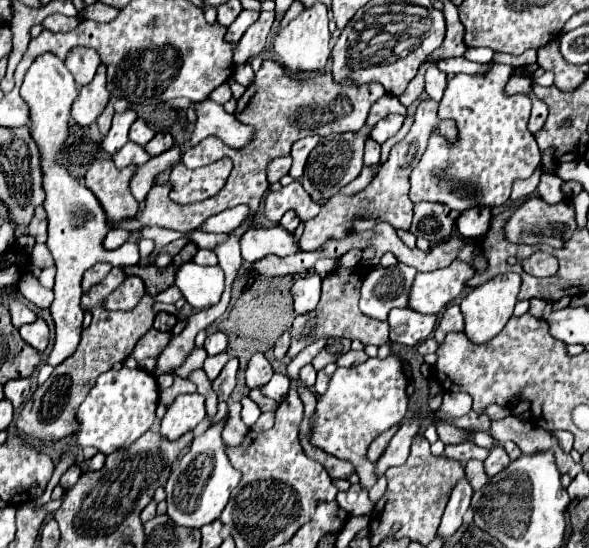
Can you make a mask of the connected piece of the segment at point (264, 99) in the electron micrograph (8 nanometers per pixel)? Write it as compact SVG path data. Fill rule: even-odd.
M263 60L261 70L255 74L255 84L247 90L245 100L237 102L235 116L243 124L251 124L257 130L255 142L251 146L245 146L243 150L231 150L219 142L219 138L209 136L199 142L197 146L191 146L183 154L183 164L189 168L199 168L215 162L217 158L231 158L233 170L227 180L227 186L213 198L207 198L205 202L197 202L191 206L179 206L169 200L169 184L159 184L149 190L145 206L141 208L141 214L133 218L131 222L123 222L123 230L137 230L141 226L163 226L179 232L191 232L199 228L209 216L219 214L227 208L233 208L237 204L249 204L251 214L257 212L263 196L269 190L267 180L267 164L275 158L289 156L291 146L301 140L307 134L343 134L343 132L357 132L365 126L371 106L385 94L383 86L379 84L367 84L367 86L335 86L331 82L331 74L307 74L307 78L289 78L289 74L283 72L283 68L273 60ZM241 104L245 104L245 110L241 110Z

